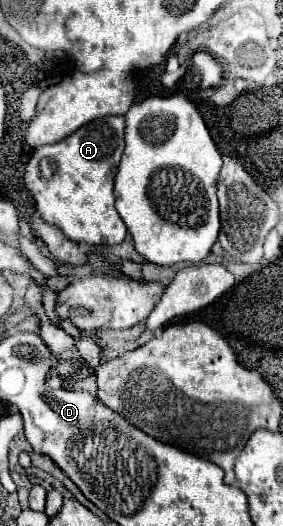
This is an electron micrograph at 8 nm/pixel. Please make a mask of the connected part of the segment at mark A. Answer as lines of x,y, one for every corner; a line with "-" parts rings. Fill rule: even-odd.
102,117
86,123
70,137
42,145
26,165
26,187
38,211
56,223
64,235
86,245
118,245
126,237
126,225
114,207
114,175
124,153
124,117

